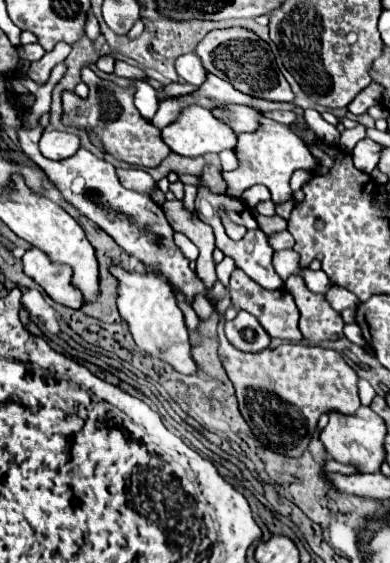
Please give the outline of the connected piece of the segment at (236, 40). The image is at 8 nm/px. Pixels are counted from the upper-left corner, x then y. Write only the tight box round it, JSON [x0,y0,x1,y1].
[196,28,294,102]

